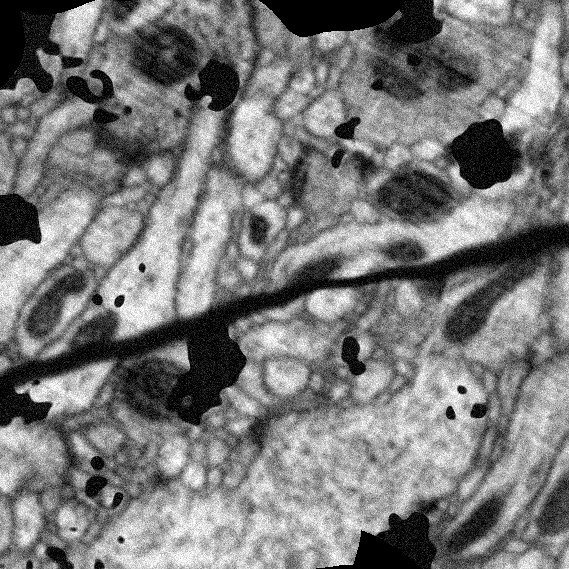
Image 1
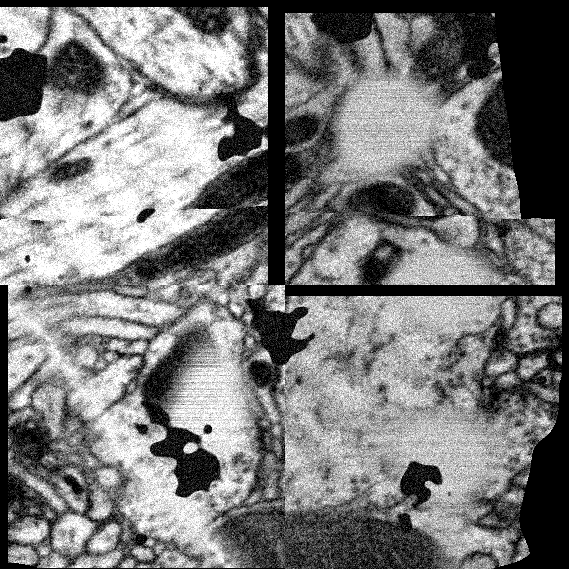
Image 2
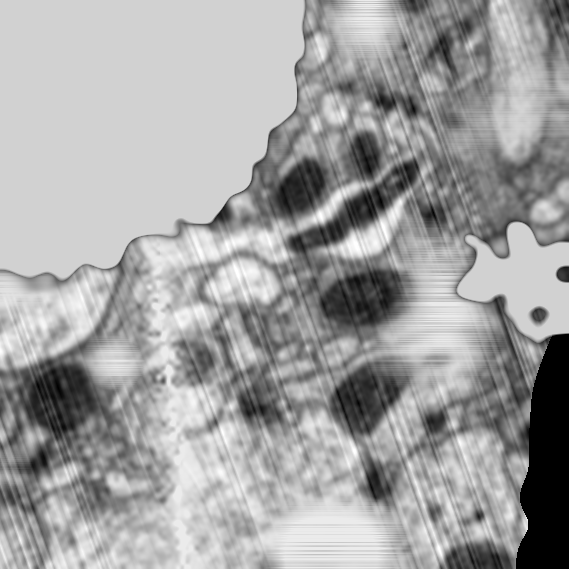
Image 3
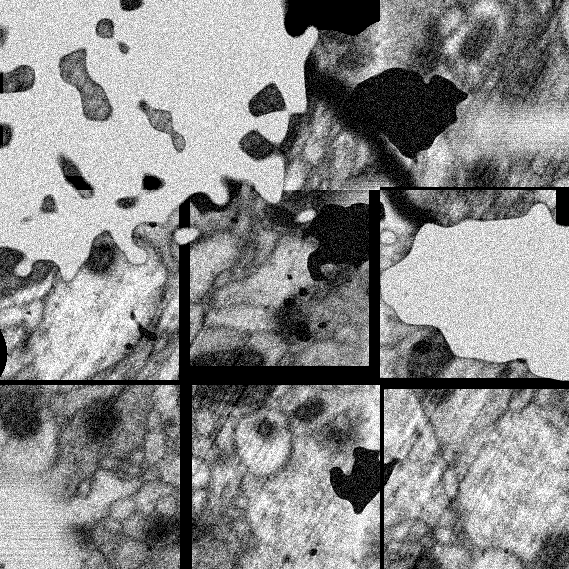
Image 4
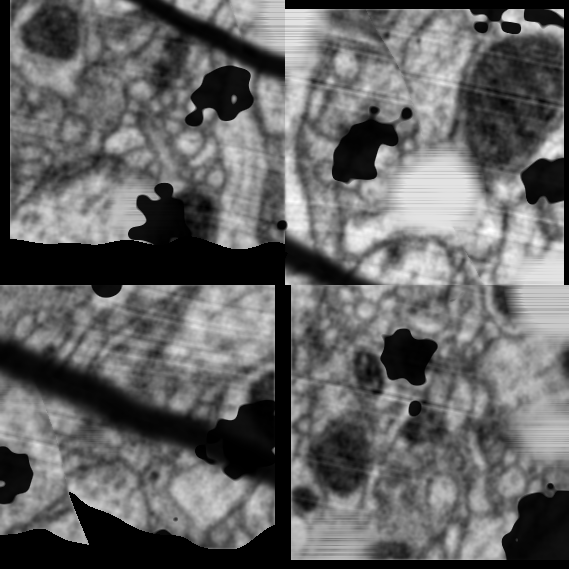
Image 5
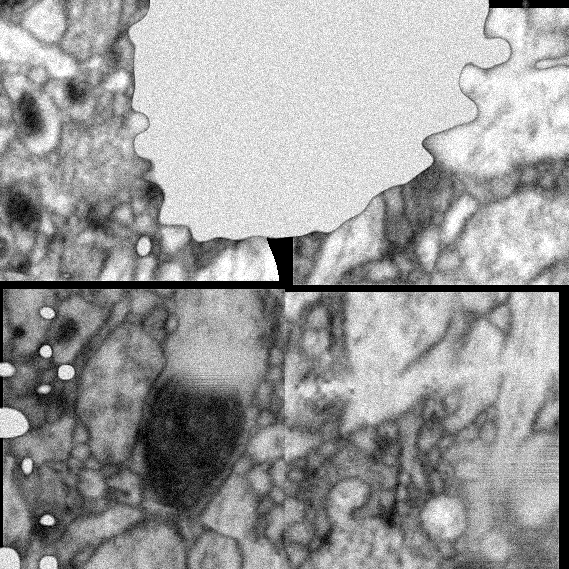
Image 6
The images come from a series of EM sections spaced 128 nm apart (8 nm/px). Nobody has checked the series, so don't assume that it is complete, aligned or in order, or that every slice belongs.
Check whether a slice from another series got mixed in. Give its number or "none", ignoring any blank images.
2

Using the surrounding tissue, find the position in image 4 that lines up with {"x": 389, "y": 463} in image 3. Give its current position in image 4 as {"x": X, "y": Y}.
{"x": 467, "y": 442}

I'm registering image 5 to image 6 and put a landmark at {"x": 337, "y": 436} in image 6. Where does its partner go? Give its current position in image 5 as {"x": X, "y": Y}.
{"x": 63, "y": 71}

